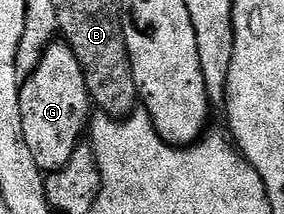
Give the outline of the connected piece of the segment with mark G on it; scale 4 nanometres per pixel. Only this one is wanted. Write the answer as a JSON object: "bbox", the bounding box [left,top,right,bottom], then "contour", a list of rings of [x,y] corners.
{"bbox":[19,43,93,174],"contour":[[[52,43],[43,53],[39,65],[22,82],[19,91],[21,127],[25,127],[25,143],[37,159],[44,174],[57,173],[73,159],[73,151],[84,140],[93,113],[93,102],[81,63],[66,43]]]}

